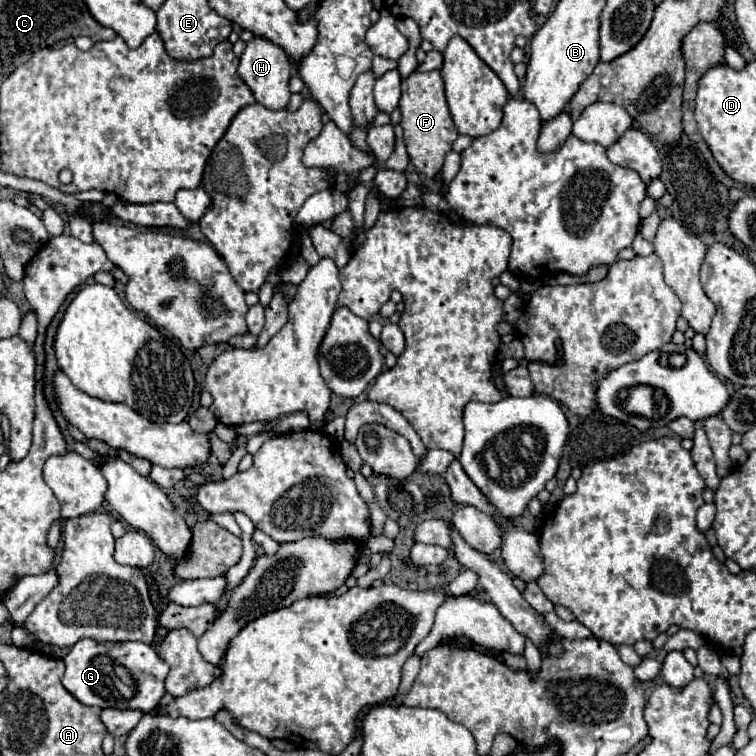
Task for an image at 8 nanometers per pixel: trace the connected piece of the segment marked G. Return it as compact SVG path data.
M85 638L69 650L63 662L67 666L61 678L65 690L85 706L151 712L153 708L157 708L165 694L165 678L169 674L169 664L161 660L149 644L143 642L111 644Z

